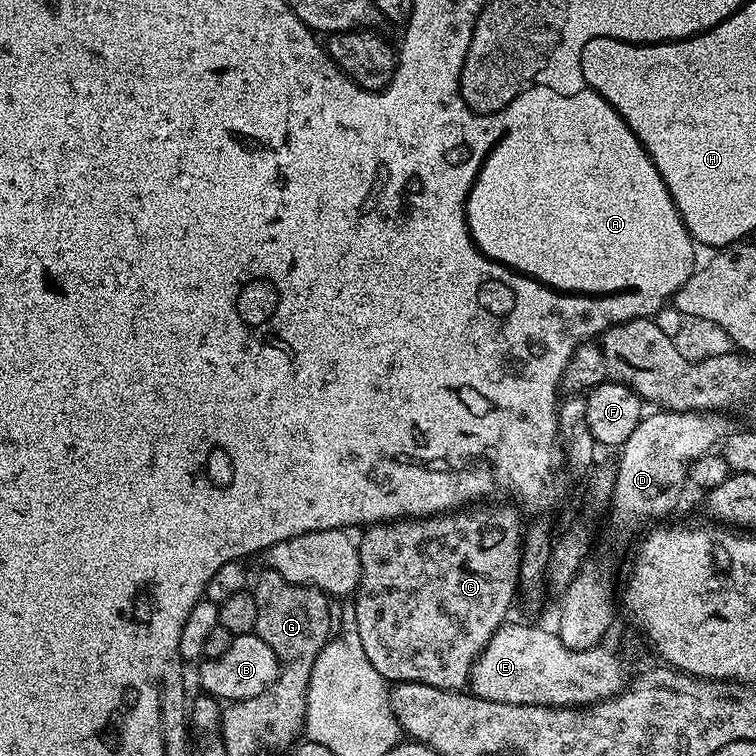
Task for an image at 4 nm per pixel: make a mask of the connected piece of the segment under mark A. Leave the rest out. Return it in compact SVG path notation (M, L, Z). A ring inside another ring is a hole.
M581 88L573 91L571 96L567 92L544 92L539 97L541 101L549 104L549 108L535 108L532 104L520 104L514 108L514 119L512 127L496 144L495 148L488 153L484 164L480 168L472 188L468 192L468 203L466 205L466 219L468 230L472 234L472 240L477 248L489 256L491 260L497 260L499 264L505 264L516 272L538 280L549 288L555 288L557 292L571 292L573 294L587 294L590 296L602 296L609 292L625 292L628 288L634 290L646 290L650 294L660 296L667 293L671 284L669 279L660 280L659 272L668 277L676 277L687 264L690 249L688 249L688 236L682 234L684 220L681 218L676 203L673 202L671 194L666 190L654 162L649 158L648 152L633 136L630 126L614 109L605 104L604 99L591 88ZM568 99L580 104L580 108L571 108ZM560 120L580 120L580 128L588 132L584 137L571 136L568 132L560 132ZM579 160L585 160L588 168L593 172L592 181L589 184L568 184L568 176L564 171L569 168L576 172L580 168Z

